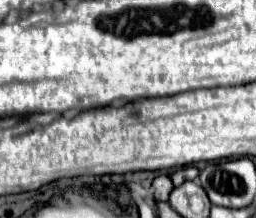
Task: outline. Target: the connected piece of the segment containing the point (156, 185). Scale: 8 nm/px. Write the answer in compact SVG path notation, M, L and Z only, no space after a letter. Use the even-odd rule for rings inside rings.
M159 175L153 179L153 193L155 193L157 201L167 201L171 189L173 189L173 183L167 175Z

